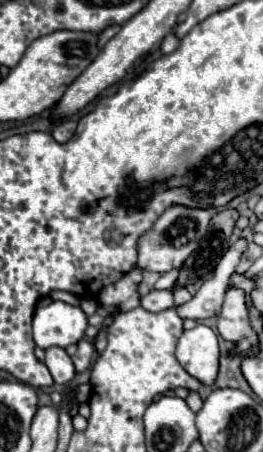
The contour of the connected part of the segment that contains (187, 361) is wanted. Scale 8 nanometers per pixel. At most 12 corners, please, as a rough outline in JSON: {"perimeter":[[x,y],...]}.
{"perimeter":[[202,323],[184,331],[180,365],[204,385],[216,381],[216,333]]}

